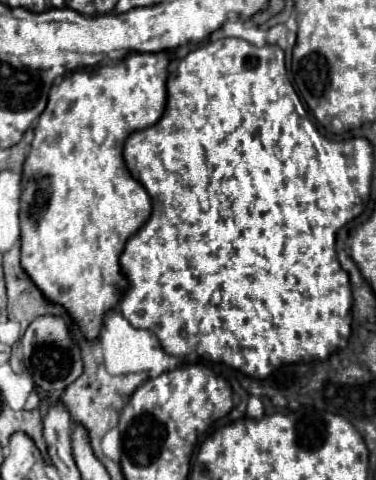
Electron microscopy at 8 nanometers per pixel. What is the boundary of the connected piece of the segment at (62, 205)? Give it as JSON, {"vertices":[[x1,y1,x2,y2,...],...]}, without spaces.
{"vertices":[[130,52,120,64,112,64,112,66,98,66,92,70,76,70,70,72,68,76,62,78,60,84,54,84,50,90,50,98,48,98,48,106,46,110,40,114,36,128,34,128,34,140,30,144,30,152,24,160,24,178,22,178,22,200,20,200,20,228,22,228,22,268,26,270,26,274,34,280,34,284,44,292,44,296,50,302,62,304,72,318,80,324,82,332,86,334,86,338,96,338,100,332,100,324,104,314,114,308,120,300,118,294,122,294,126,290,126,280,120,274,120,266,118,266,118,256,126,244,126,240,148,220,150,212,152,212,152,202,150,196,146,194,144,186,134,180,124,164,122,158,122,144,128,138,130,132,134,130,144,130,148,126,154,126,154,122,158,122,158,118,162,116,164,108,166,108,166,78,168,78,168,64,170,64,172,54,170,52,156,52,156,54,146,54,146,52]]}

